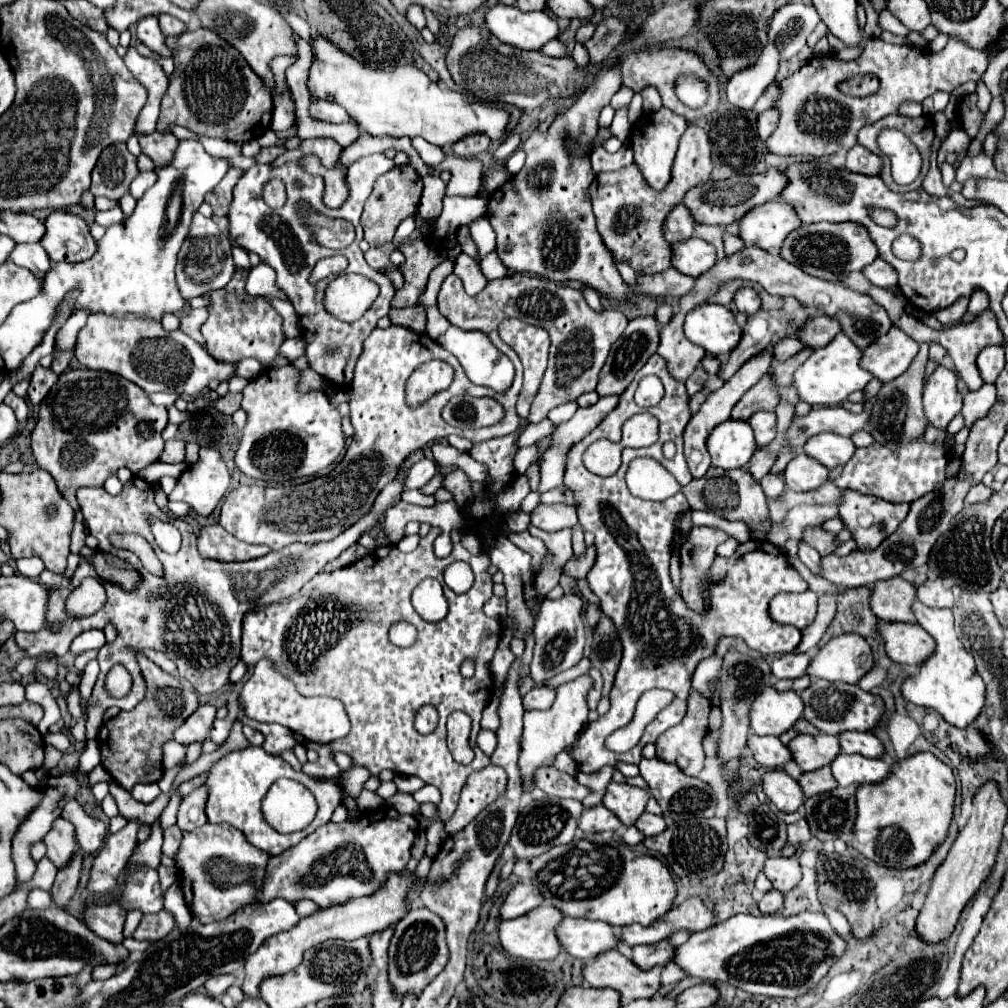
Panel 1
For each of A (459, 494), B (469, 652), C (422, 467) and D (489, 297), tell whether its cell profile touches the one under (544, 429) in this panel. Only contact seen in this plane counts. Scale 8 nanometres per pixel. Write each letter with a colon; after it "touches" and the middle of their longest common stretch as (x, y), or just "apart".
A: apart
B: touches (520, 435)
C: apart
D: touches (538, 421)

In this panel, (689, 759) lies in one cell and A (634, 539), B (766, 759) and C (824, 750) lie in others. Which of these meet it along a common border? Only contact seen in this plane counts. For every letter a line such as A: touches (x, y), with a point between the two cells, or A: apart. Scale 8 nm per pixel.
A: touches (681, 720)
B: apart
C: apart

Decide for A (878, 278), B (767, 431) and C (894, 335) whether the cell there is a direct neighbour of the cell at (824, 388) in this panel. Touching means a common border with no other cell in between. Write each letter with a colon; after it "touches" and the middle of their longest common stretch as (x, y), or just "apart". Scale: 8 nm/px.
A: apart
B: apart
C: touches (863, 366)

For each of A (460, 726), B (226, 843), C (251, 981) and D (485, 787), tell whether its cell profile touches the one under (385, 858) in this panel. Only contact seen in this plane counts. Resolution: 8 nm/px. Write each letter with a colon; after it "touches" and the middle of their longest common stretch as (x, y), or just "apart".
A: apart
B: touches (262, 879)
C: touches (364, 895)
D: apart

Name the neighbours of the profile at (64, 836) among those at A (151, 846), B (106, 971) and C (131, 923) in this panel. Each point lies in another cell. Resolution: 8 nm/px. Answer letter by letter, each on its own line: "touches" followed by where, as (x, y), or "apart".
A: apart
B: apart
C: apart

